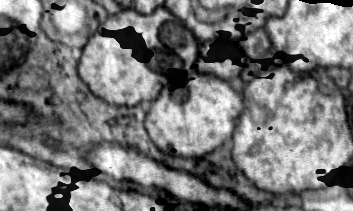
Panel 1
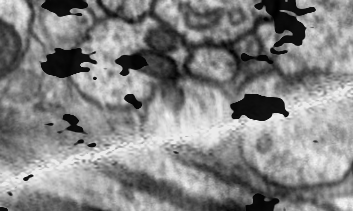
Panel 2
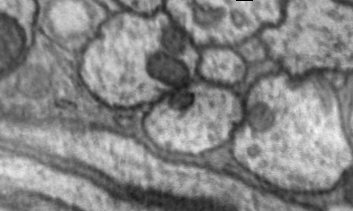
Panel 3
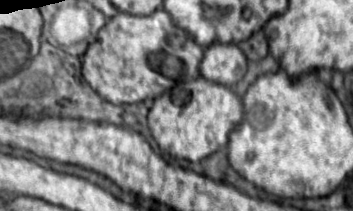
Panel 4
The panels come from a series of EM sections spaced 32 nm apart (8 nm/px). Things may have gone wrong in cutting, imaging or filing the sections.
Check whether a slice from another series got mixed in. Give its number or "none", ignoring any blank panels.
none

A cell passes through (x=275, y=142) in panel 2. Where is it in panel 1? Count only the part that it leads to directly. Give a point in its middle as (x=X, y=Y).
(x=278, y=100)

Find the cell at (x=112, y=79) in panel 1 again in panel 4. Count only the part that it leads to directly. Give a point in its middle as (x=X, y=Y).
(x=117, y=68)

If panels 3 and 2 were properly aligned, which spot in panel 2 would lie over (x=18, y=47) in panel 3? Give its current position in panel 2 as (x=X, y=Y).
(x=13, y=54)

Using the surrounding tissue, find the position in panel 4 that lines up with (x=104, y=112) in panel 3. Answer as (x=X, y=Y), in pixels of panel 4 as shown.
(x=108, y=108)

